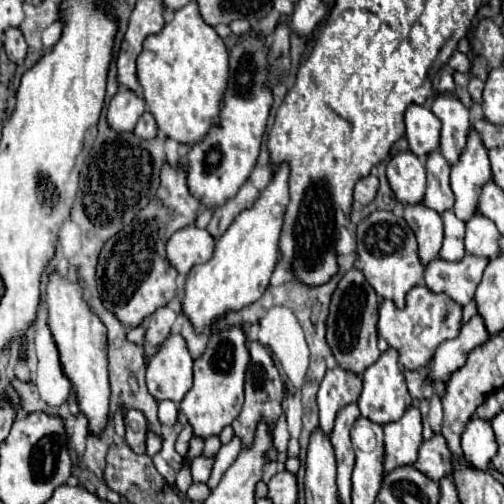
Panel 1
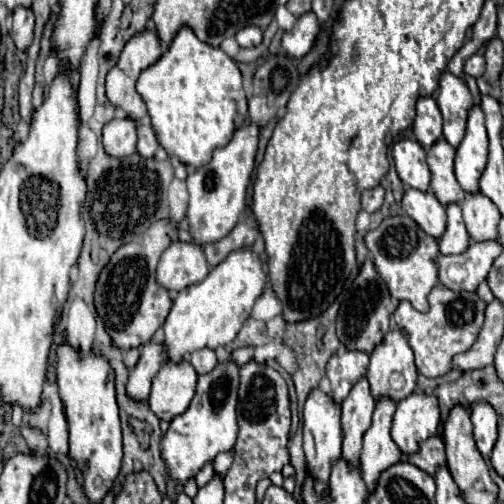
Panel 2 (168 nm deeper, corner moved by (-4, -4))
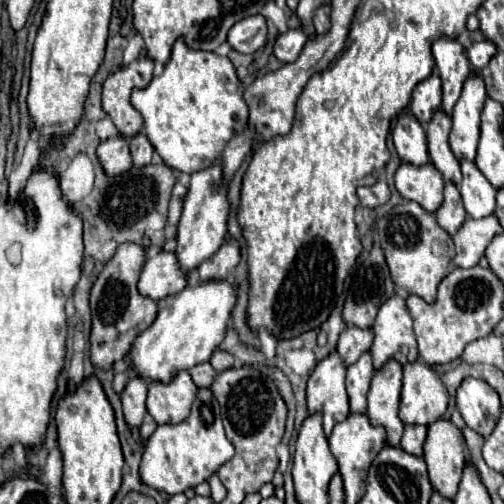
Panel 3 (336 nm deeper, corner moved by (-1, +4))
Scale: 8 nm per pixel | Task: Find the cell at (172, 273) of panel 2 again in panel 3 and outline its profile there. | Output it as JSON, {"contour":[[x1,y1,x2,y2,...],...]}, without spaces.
{"contour":[[162,250,144,264,138,280,138,292,150,300,162,300,178,294,182,288,186,288,186,282,188,280,178,268,174,252]]}

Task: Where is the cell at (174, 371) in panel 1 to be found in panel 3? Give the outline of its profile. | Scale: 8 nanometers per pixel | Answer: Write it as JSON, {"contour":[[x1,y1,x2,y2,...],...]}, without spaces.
{"contour":[[180,372,170,384,150,384,146,408,156,424,178,424,190,414,196,398,196,384,188,372]]}

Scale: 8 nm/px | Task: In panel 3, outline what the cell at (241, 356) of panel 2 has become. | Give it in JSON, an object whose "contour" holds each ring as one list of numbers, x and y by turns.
{"contour":[[216,350,216,352,212,354,212,358,210,358,210,364,212,364,212,368,214,368,216,372,224,372,224,370,228,370,228,368,234,366,234,358,232,358,228,352]]}

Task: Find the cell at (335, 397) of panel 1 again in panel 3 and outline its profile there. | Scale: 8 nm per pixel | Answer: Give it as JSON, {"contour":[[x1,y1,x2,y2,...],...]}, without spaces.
{"contour":[[348,326,348,328,342,332,336,348,338,348,340,356,344,358,344,364,350,366,352,362,358,360,358,356,360,356,362,352,366,352,366,350,370,348,372,340,374,340,372,328,362,330,362,328,356,328,356,326]]}

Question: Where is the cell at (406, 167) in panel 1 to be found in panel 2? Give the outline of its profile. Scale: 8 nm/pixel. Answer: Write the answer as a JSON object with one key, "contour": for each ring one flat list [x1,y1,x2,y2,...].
{"contour":[[399,140,393,146,393,160,401,182,421,192,429,190,431,174,425,162,425,150,415,140]]}

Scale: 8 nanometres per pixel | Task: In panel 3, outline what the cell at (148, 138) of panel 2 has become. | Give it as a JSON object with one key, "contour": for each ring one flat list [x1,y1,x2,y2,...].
{"contour":[[138,134,138,136,130,138,128,144,130,144,130,154,132,154,134,168,142,168,142,166,150,164,154,148,152,148,152,144,148,142,148,138,144,134]]}

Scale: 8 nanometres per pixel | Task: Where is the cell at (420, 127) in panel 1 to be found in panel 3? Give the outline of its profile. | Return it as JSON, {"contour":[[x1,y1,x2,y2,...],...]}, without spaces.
{"contour":[[432,74,432,76,428,76,426,80,422,80,414,88,412,102,410,102,410,110,418,118,420,124,428,124,428,120,434,114,434,110,438,110,440,102,442,102,440,76,438,74]]}

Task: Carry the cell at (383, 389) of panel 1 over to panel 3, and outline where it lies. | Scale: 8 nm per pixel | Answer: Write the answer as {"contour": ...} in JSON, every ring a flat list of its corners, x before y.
{"contour":[[394,294,380,306,372,330,376,336,370,352,376,370,382,368,382,364,390,358,398,360,400,364,418,358,418,346,412,332,412,318,408,314,404,296]]}

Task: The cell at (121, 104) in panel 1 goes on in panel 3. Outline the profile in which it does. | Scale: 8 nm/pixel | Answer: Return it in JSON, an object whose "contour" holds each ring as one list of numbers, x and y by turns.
{"contour":[[114,136,106,142,102,142,98,146,96,156,98,156,98,162,100,162,100,166,108,178,120,176,132,168,128,140,122,136]]}

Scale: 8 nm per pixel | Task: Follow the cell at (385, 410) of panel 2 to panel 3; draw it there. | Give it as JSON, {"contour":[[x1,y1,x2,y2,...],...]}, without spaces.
{"contour":[[388,360,372,378,372,386,368,392,368,416,374,424,382,424,388,432,388,444,398,446,404,424,398,418,400,406,400,390,402,390,402,364,396,360]]}

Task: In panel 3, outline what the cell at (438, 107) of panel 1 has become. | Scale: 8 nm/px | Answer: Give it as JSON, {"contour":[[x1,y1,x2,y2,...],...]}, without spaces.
{"contour":[[442,36,434,42,432,54,442,78,442,108,446,114,452,114,452,108,460,98,462,84,470,76,470,62,466,50,458,42,458,38]]}

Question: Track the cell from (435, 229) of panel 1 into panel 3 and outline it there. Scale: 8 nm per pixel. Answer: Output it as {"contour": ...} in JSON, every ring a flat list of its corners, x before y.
{"contour":[[402,162,394,174,394,184,406,200,418,202,428,212,436,212,438,204,442,204,444,180,432,162,424,166]]}

